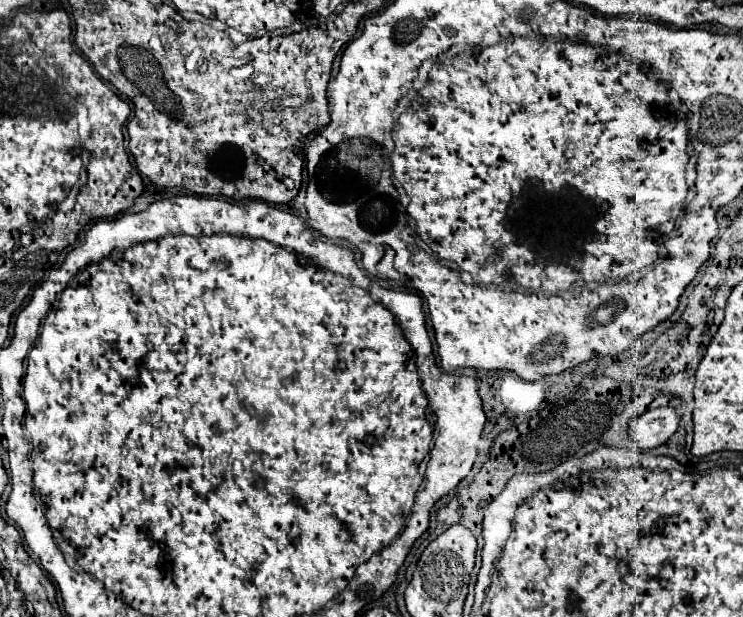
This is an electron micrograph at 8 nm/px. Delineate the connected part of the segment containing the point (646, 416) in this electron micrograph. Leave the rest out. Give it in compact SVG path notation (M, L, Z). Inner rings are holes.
M657 407L651 409L631 421L629 433L631 439L639 445L639 449L653 449L661 443L665 443L677 429L679 429L681 417L675 407Z

